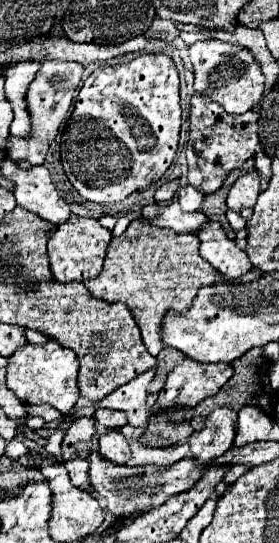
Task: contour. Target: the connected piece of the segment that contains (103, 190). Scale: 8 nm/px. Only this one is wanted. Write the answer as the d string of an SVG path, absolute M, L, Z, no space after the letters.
M139 54L135 60L127 62L127 64L119 64L119 66L101 66L97 68L83 84L83 88L79 90L77 102L75 102L75 110L71 114L71 118L67 120L65 128L63 128L63 138L61 138L61 164L65 168L65 174L69 178L69 182L75 186L75 190L91 202L97 204L111 204L111 202L119 202L125 200L131 192L145 188L153 182L157 182L165 170L171 166L177 144L179 144L179 128L181 128L181 106L179 106L179 72L175 68L175 62L167 56L167 54Z

